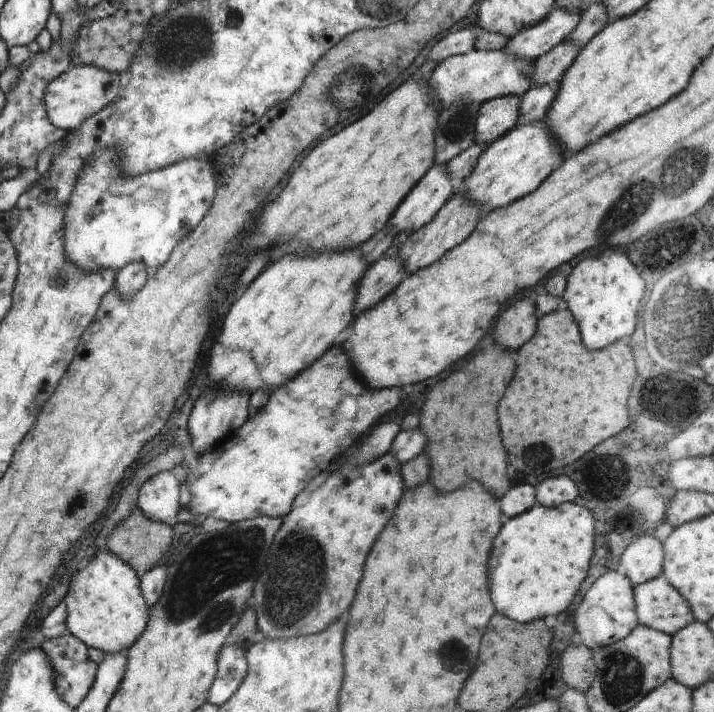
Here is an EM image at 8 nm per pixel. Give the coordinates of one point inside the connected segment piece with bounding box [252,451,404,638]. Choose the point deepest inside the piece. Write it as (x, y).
(335, 528)

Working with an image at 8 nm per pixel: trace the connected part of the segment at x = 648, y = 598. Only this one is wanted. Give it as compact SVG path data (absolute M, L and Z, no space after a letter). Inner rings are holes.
M660 575L633 587L640 624L672 636L695 620L688 601Z

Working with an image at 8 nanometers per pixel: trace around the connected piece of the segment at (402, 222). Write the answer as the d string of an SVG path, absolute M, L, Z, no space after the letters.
M433 164L394 210L387 228L394 235L420 230L436 216L454 192L446 166Z

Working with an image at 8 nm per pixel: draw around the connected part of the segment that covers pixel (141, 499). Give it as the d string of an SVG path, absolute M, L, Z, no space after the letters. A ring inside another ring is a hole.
M171 470L159 472L140 487L137 507L146 518L172 527L180 521L179 486L180 481Z

